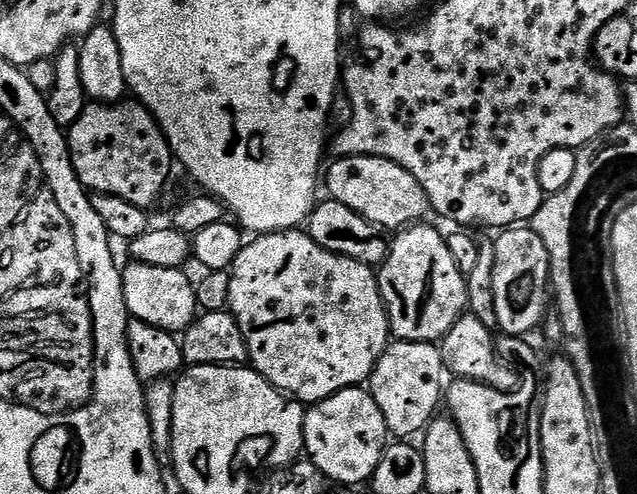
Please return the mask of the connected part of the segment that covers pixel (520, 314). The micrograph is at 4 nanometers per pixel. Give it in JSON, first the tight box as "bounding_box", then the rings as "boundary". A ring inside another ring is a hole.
{"bounding_box":[492,226,551,338],"boundary":[[[529,226],[507,228],[498,236],[501,237],[492,241],[495,250],[493,289],[497,328],[504,335],[525,338],[528,332],[540,326],[545,307],[551,304],[547,246],[543,246],[543,238],[539,238],[539,234],[535,234]]]}

